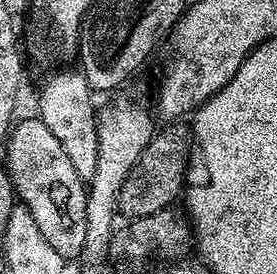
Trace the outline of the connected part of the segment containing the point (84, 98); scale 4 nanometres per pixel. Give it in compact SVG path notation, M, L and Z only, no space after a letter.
M59 69L56 75L51 75L43 83L39 91L38 118L45 125L49 125L49 133L61 141L61 149L69 156L69 161L77 169L77 173L84 181L95 178L97 159L99 157L99 142L97 141L97 106L91 98L93 92L82 70L67 71L71 69Z

